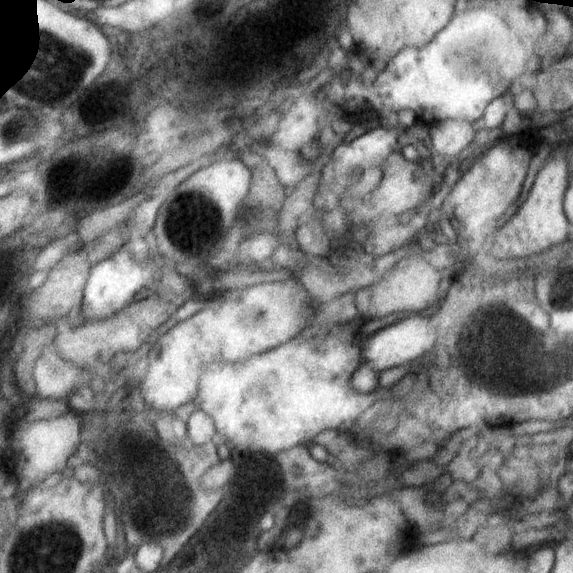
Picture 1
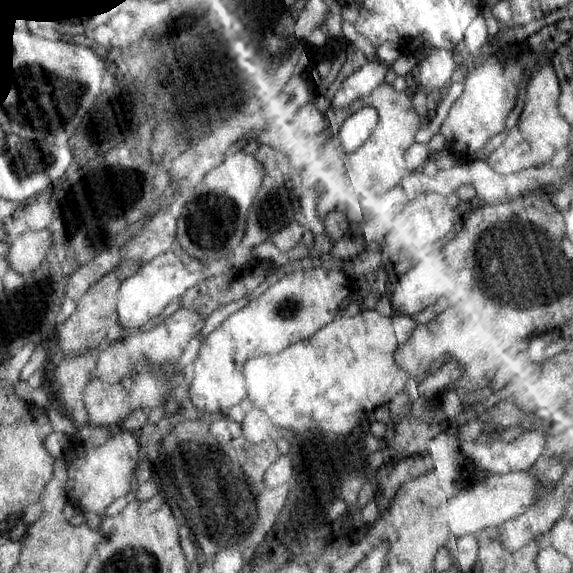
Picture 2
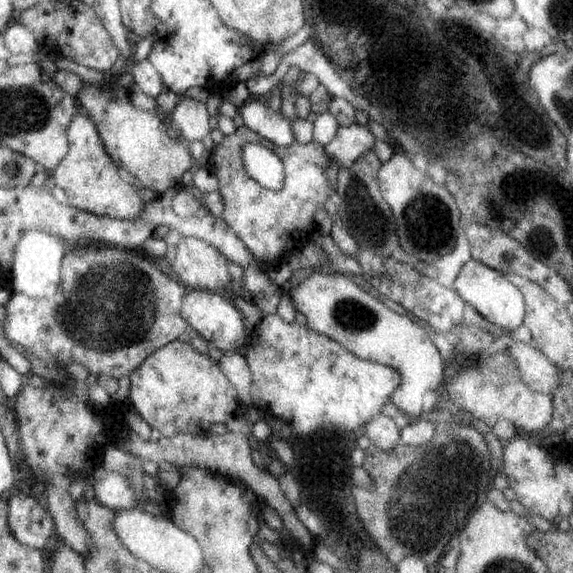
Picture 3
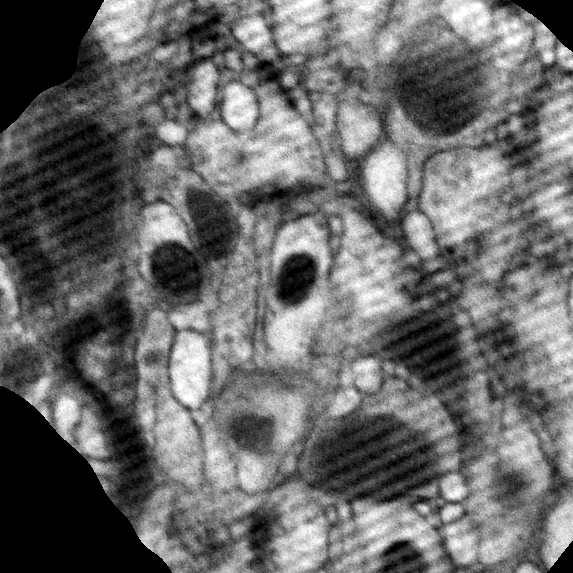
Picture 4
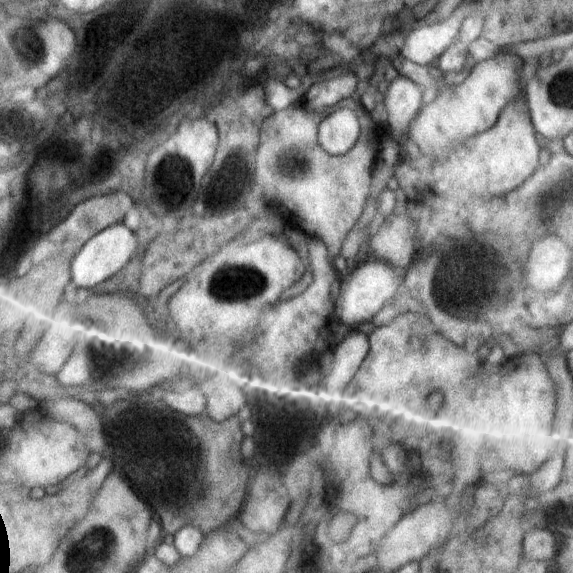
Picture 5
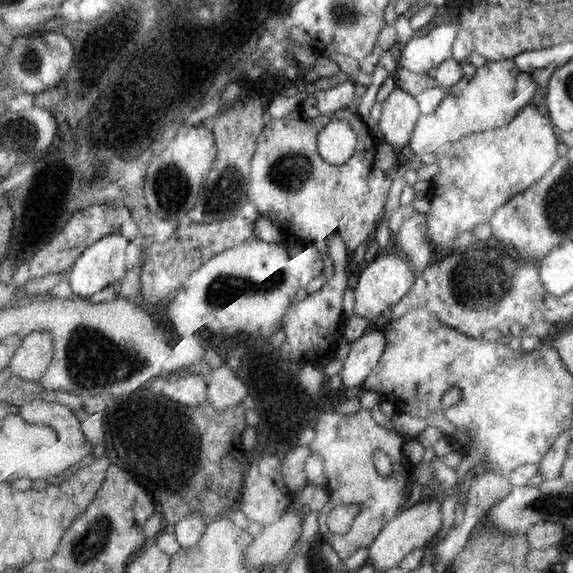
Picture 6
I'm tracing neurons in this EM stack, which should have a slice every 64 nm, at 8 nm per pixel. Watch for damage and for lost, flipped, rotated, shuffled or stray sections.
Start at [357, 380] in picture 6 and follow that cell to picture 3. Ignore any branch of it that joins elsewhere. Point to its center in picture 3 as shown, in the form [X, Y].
[231, 367]

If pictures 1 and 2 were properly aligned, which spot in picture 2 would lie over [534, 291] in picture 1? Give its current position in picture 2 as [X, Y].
[546, 200]

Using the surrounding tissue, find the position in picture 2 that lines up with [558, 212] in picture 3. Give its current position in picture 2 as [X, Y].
[81, 206]

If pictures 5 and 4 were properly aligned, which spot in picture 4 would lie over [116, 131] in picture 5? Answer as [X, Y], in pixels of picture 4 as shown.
[101, 280]

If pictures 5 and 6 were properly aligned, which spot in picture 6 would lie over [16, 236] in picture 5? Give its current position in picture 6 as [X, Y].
[13, 246]

